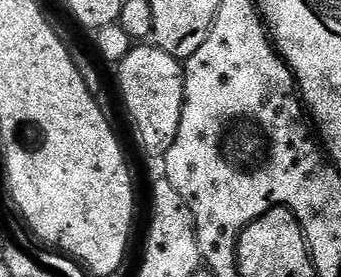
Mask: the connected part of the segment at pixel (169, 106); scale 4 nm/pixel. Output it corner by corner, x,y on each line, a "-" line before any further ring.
137,44
132,50
127,52
127,56
116,67
117,82
121,85
121,98
125,101
125,110
129,113
129,118
133,121
133,126
137,129
137,138
141,141
141,146
145,149
145,154
149,158
164,159
165,154
171,148
171,144
175,144
175,136
179,136
179,120
183,116
183,104
185,103
185,72
182,63
175,56
171,56
167,52
163,52
156,44

